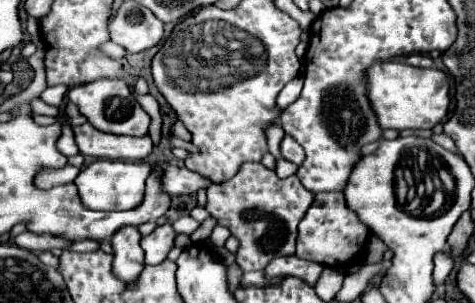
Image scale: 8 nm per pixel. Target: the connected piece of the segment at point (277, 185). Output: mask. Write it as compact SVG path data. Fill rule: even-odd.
M263 164L241 166L239 174L231 180L211 184L207 188L207 212L217 220L219 226L229 228L229 232L239 240L237 264L241 270L265 268L267 262L277 254L295 254L297 224L313 202L313 194L301 186L295 176L277 178L277 174Z

